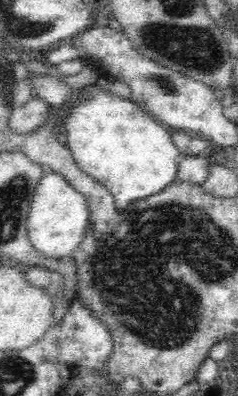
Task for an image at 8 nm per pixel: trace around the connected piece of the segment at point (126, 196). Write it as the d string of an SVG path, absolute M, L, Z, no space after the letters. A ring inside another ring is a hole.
M97 84L88 85L62 121L66 129L64 141L70 146L78 166L114 195L119 209L156 196L175 183L185 154L172 141L172 130L154 120L137 102L108 92Z

